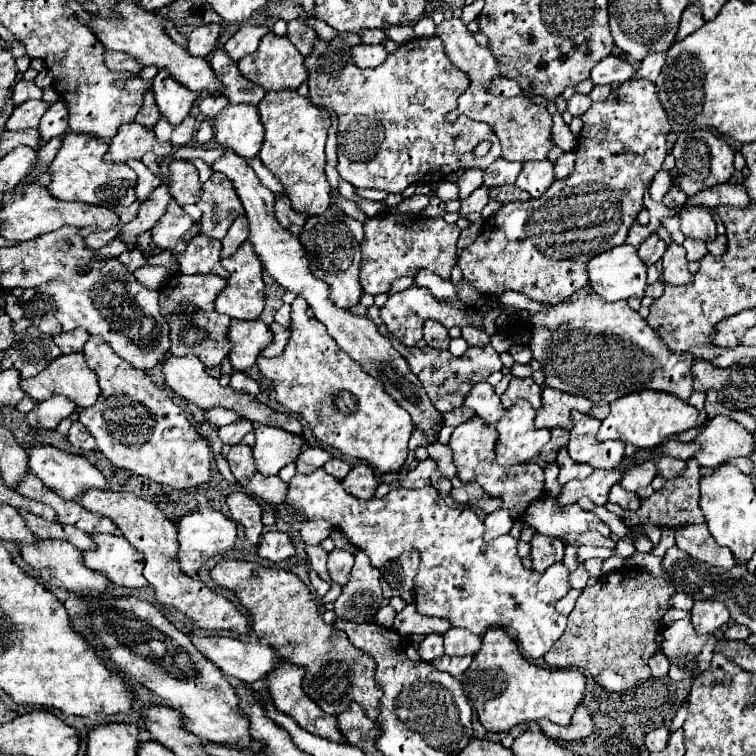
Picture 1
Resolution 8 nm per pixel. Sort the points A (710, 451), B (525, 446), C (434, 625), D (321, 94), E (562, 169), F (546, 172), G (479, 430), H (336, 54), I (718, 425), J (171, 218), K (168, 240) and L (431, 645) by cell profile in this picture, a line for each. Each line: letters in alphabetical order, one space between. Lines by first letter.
A I
B
C
D H
E
F
G
J K
L

